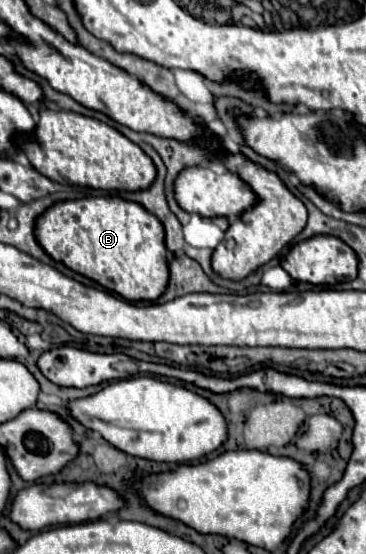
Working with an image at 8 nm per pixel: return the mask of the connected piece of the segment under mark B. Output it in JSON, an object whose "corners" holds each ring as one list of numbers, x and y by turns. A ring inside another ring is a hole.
{"corners":[[86,197,54,203,36,219,34,235,54,261,62,261,126,301,156,301,168,285,164,227,134,201]]}

